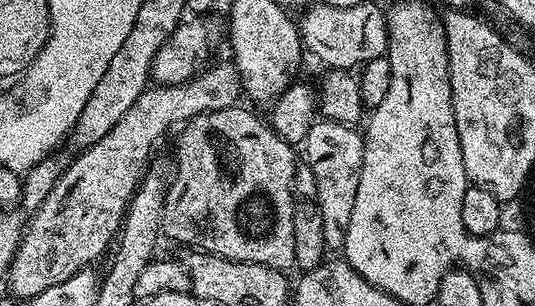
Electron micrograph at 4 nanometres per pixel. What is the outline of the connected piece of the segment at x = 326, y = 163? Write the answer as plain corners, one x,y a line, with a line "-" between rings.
328,120
314,121
303,143
304,161
315,172
317,209
323,220
323,240
330,251
340,251
345,244
355,196
359,192
359,176
363,168
365,139
354,127

